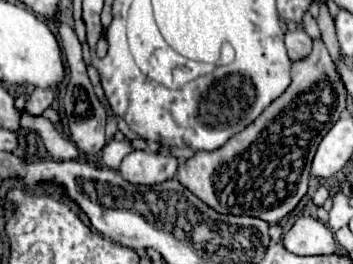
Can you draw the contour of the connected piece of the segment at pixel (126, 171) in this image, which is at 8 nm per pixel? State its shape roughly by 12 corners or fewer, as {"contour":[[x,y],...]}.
{"contour":[[130,152],[118,168],[132,184],[174,178],[176,156]]}

